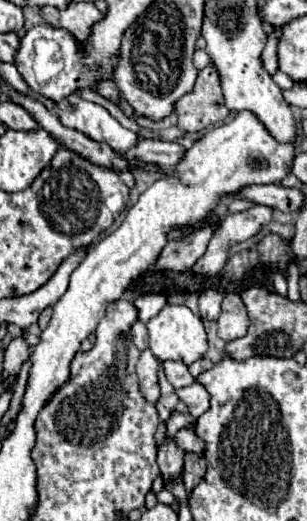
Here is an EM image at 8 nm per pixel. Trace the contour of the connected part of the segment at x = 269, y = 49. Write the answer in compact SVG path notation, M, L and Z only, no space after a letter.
M278 29L276 33L268 35L268 43L264 47L264 53L262 53L262 61L264 61L264 67L270 75L274 75L274 71L278 71L278 59L276 59L276 45L278 45L278 37L282 35L282 31Z

